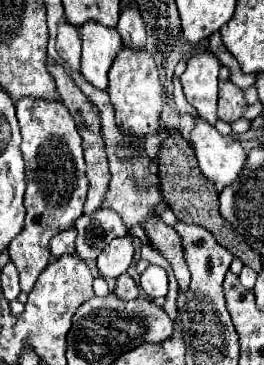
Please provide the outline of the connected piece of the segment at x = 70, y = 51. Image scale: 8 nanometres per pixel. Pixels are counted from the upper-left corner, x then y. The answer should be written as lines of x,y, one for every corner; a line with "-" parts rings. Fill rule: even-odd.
62,19
58,23
56,49
58,49
60,57
72,69
80,69
80,35
78,35
78,27
74,27
72,23
68,23
66,19

